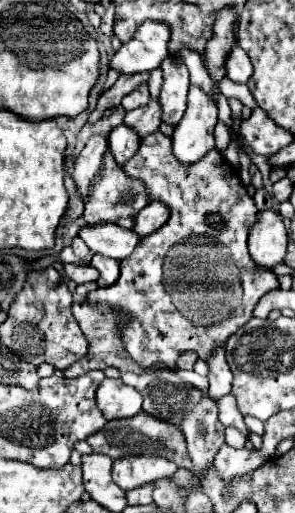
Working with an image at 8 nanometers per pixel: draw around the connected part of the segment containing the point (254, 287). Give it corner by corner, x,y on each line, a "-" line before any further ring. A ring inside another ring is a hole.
160,132
142,138
138,152
126,162
126,166
122,166
122,170
128,178
140,180
146,186
150,200
166,204
170,218
154,234
142,238
128,258
120,260
118,282
114,282
114,286
88,292
86,302
108,304
112,308
120,308
120,312
130,316
128,322
120,324
120,338
126,352
142,368
164,364
166,368
176,370
178,358
188,350
196,352
202,360
210,360
214,348
226,344
226,338
252,318
252,310
258,300
266,292
278,288
276,274
258,270
250,262
246,248
248,230
256,222
258,214
254,200
248,196
238,172
232,166
226,166
226,160
218,150
206,154
202,162
194,162
194,166
182,166
170,154
170,136
164,136
-
208,216
220,216
224,220
224,226
212,228

